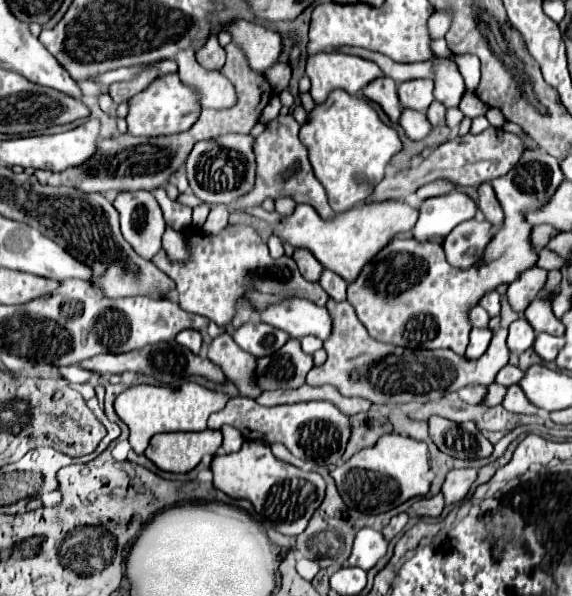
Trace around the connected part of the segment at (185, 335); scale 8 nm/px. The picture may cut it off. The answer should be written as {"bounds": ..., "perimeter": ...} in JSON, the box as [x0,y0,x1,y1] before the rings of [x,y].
{"bounds":[176,329,202,353],"perimeter":[[[186,329],[186,331],[180,331],[180,333],[176,335],[176,343],[178,343],[178,345],[184,345],[184,347],[190,349],[192,353],[200,353],[202,335],[200,335],[200,331]]]}

